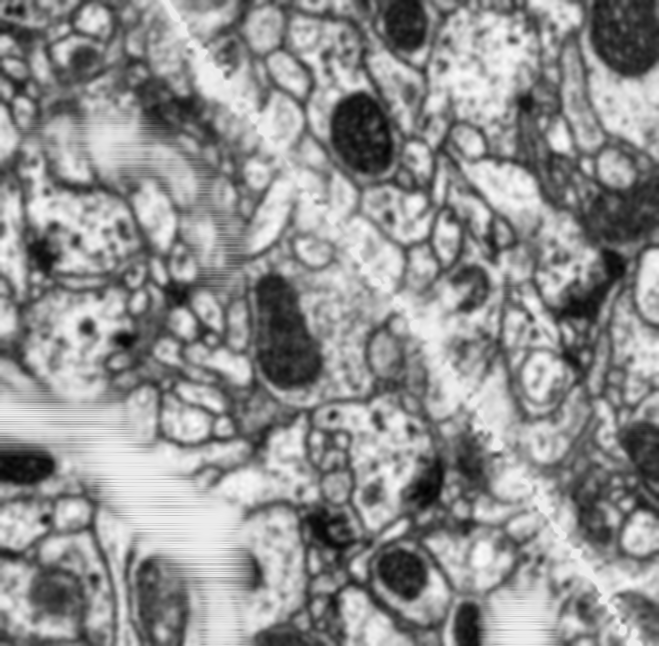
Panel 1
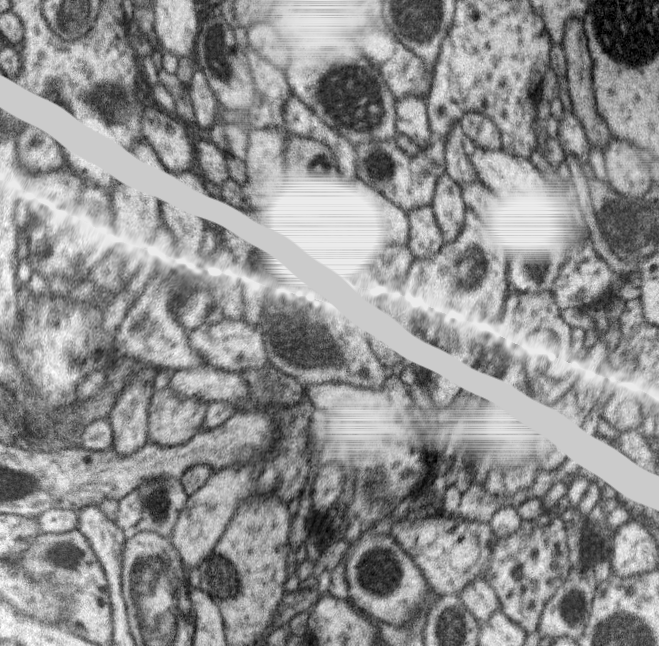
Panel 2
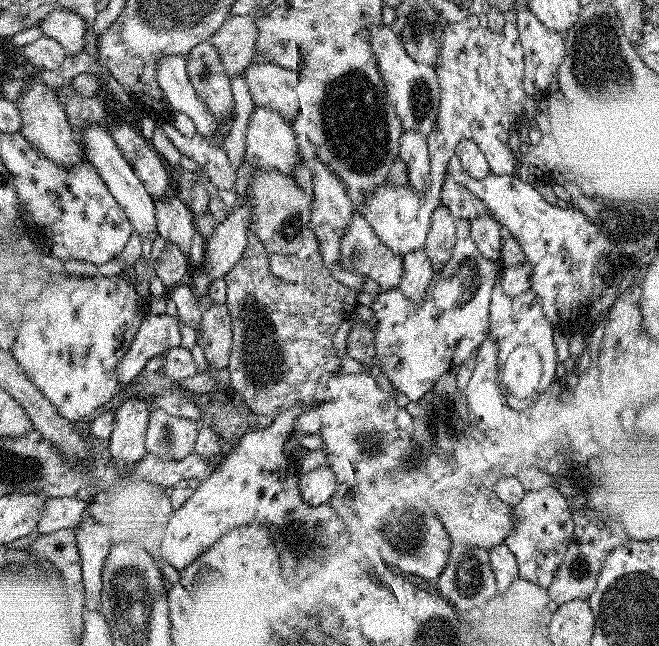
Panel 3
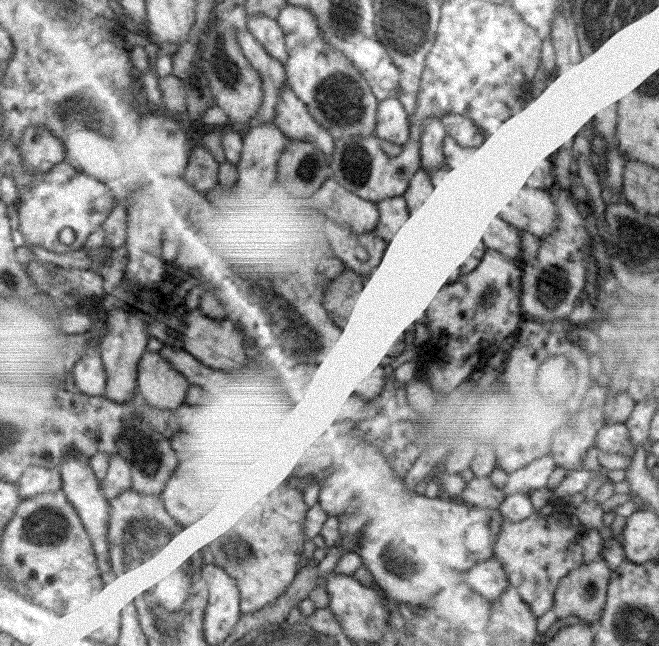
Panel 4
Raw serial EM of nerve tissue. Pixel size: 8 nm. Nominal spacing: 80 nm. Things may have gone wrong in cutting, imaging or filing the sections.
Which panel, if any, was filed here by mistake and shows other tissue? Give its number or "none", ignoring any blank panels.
none

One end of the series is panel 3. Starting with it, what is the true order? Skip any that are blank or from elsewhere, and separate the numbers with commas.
3, 1, 2, 4

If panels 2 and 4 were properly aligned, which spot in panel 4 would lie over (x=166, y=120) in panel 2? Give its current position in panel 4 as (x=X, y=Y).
(x=152, y=121)

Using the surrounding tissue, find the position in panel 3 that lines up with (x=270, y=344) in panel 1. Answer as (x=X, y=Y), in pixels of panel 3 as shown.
(x=250, y=354)

